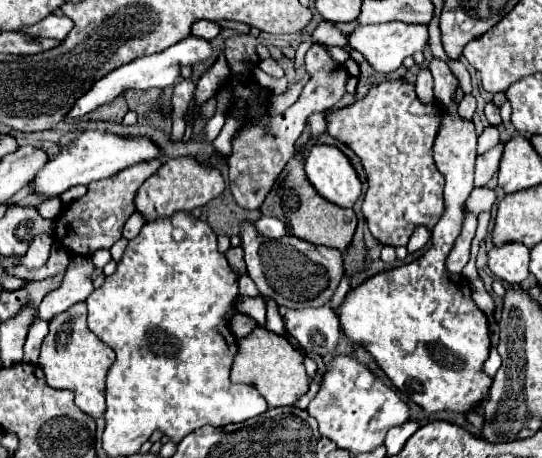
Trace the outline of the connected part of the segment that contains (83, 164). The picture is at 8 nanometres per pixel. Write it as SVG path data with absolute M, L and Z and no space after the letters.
M86 131L84 135L82 133L76 135L68 147L62 147L54 157L50 157L28 185L32 187L32 193L36 197L56 197L74 185L88 185L96 179L116 175L116 171L122 171L124 167L130 167L134 163L152 161L154 157L158 157L158 153L160 149L150 139L144 137L126 139L126 137L116 137L112 133Z

